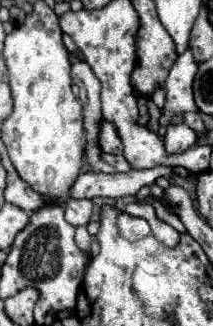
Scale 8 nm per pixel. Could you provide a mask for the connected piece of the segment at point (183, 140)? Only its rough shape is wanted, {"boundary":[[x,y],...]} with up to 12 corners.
{"boundary":[[183,123],[167,125],[163,145],[179,155],[197,143],[197,135]]}

